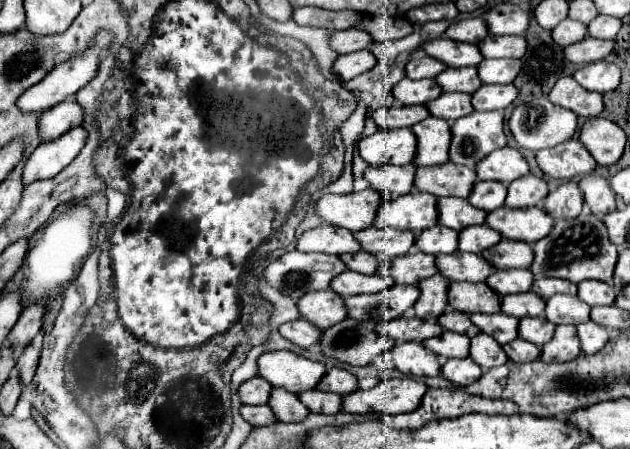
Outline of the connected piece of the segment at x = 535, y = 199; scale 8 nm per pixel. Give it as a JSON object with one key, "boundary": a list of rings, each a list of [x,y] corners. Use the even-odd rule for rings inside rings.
{"boundary":[[[523,175],[507,185],[507,199],[505,207],[535,207],[539,205],[545,195],[549,193],[547,183],[533,175]]]}

